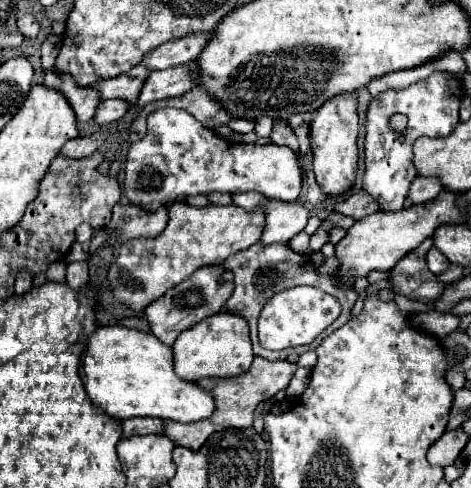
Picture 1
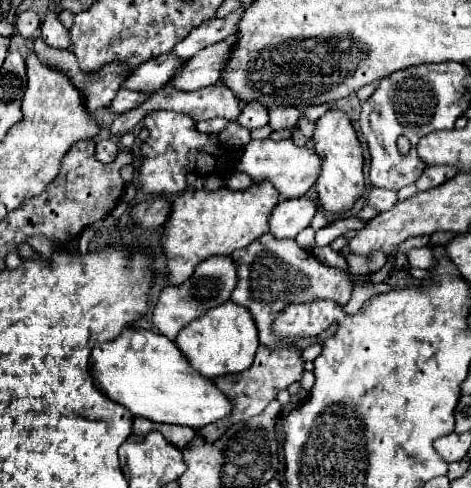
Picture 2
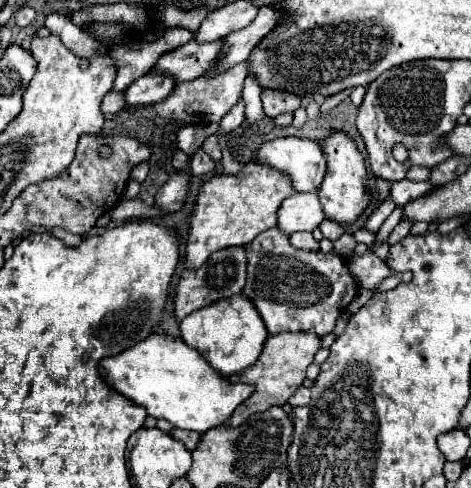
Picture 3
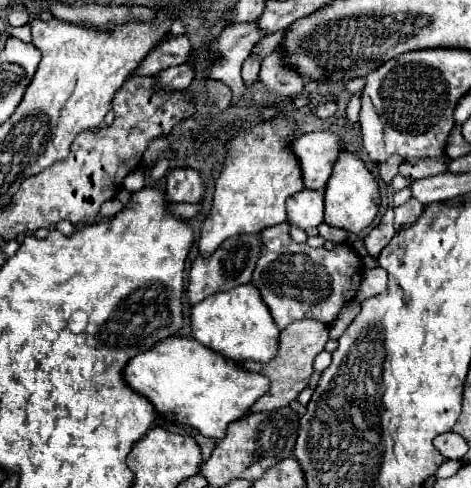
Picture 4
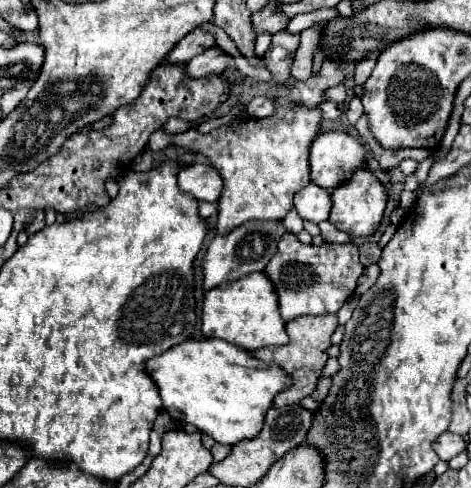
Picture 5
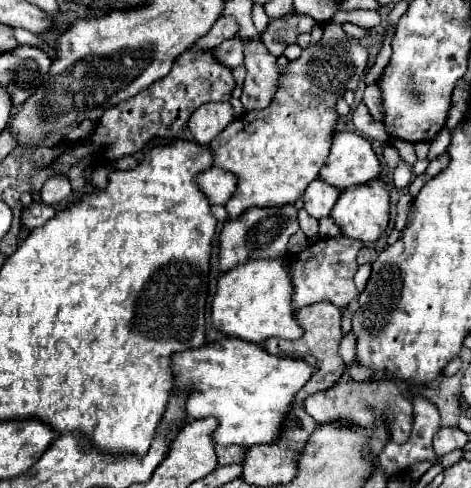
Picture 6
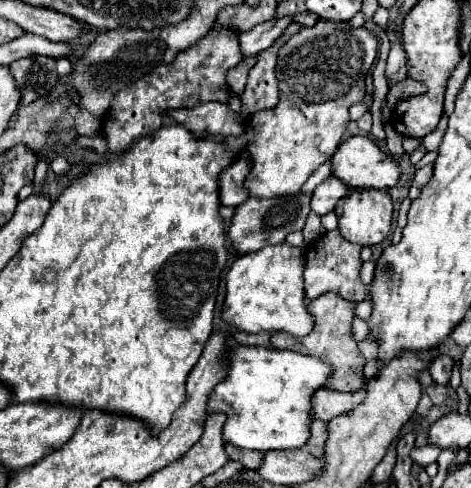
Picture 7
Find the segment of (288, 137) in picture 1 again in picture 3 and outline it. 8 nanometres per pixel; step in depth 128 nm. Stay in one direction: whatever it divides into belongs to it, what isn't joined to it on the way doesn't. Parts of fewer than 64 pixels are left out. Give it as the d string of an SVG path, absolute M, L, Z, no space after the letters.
M264 92L262 104L264 104L266 116L276 118L278 114L284 114L284 112L294 114L300 108L300 98L286 92Z

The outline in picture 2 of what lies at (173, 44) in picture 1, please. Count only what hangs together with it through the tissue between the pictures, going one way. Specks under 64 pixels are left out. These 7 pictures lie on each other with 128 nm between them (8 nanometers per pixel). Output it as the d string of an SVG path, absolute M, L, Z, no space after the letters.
M236 10L232 14L228 14L226 18L214 18L212 22L204 22L198 28L194 28L184 40L180 40L172 52L180 58L180 60L190 60L194 54L198 54L202 48L208 48L212 44L218 44L222 40L226 40L228 36L232 36L238 28L238 20L242 16L242 10Z

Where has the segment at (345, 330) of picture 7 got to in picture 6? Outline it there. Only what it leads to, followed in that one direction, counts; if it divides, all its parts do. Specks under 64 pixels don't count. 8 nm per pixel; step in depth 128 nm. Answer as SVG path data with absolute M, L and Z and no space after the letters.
M316 304L312 308L302 308L300 312L296 312L296 320L300 324L300 328L304 330L300 340L288 342L288 340L268 340L264 344L264 350L268 354L276 354L276 356L286 356L286 358L298 358L298 360L306 360L312 368L314 374L312 378L306 382L306 386L294 396L292 404L304 404L304 400L320 390L328 390L334 386L334 382L342 376L342 368L344 362L338 356L338 344L342 340L342 330L340 330L340 308L336 308L334 304Z

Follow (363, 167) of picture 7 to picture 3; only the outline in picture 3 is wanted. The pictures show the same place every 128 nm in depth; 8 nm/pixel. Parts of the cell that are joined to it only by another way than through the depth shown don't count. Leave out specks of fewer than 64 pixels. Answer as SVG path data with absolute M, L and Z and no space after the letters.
M286 136L286 138L276 138L270 142L264 142L262 146L256 148L256 162L264 166L272 166L274 170L288 174L292 180L292 188L296 192L314 192L318 190L324 174L326 174L326 160L320 150L320 144L310 140L310 138L298 138L298 136Z

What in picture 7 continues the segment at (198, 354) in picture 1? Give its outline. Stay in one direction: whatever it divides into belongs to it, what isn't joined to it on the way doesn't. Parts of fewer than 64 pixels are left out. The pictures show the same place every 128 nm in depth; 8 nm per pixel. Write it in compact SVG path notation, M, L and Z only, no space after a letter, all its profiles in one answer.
M288 244L268 246L254 254L238 256L226 274L226 298L222 306L222 320L248 334L258 332L288 332L296 338L308 336L312 330L312 316L304 304L304 250Z

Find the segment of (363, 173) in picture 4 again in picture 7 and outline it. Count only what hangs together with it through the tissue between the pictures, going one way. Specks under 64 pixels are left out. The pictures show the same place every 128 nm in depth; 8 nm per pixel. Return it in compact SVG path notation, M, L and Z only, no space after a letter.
M378 188L352 190L348 196L344 196L336 204L334 212L338 216L340 234L350 242L356 242L356 244L362 244L362 246L374 246L374 244L380 244L390 232L392 200L390 200L390 194L386 190L378 190Z

